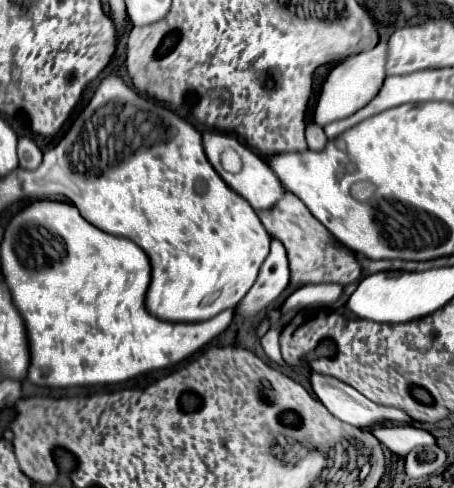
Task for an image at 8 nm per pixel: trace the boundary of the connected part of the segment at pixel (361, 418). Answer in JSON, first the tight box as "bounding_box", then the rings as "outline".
{"bounding_box":[310,372,412,428],"outline":[[[310,372],[310,386],[312,386],[312,392],[316,394],[316,398],[328,408],[330,414],[334,414],[336,418],[340,418],[342,422],[346,424],[352,424],[356,428],[370,428],[374,426],[376,422],[392,422],[392,424],[412,424],[412,418],[400,410],[400,408],[394,408],[394,406],[380,406],[380,404],[374,404],[370,402],[368,398],[364,398],[358,390],[354,390],[352,386],[332,378],[332,376],[326,376],[326,374],[318,374],[318,372]]]}

